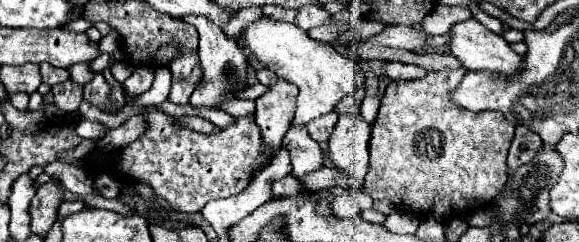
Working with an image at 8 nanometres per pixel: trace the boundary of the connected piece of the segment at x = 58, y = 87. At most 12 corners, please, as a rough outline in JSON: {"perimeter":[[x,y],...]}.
{"perimeter":[[71,80],[51,88],[55,106],[75,112],[83,88]]}

